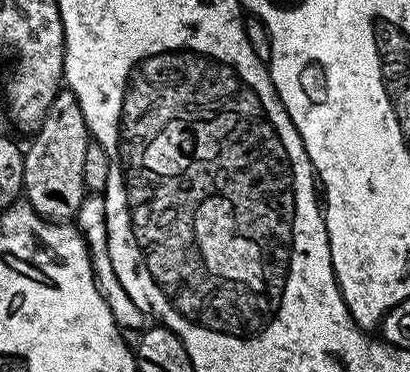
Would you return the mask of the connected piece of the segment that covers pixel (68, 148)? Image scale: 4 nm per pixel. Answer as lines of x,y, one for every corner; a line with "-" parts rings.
64,87
57,93
54,103
46,111
43,121
35,130
36,138
32,146
24,153
24,188
23,196
41,217
57,223
68,223
75,218
84,202
86,190
84,187
84,168
86,167
86,147
90,144
88,124
82,113
82,107
71,89

